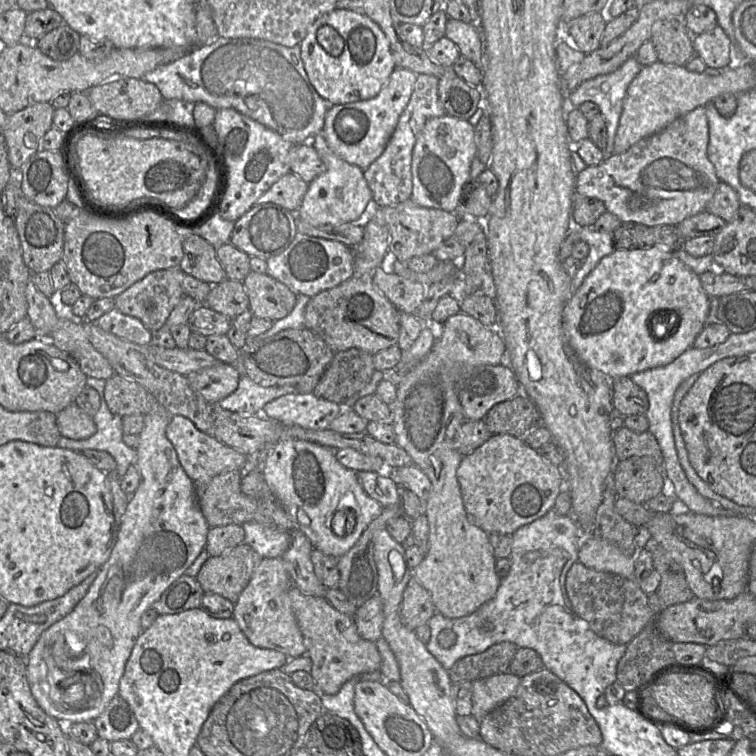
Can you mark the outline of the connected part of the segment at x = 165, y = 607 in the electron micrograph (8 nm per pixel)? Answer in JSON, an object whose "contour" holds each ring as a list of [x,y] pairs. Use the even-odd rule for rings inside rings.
{"contour":[[[181,575],[152,605],[159,614],[177,614],[189,609],[201,607],[203,590],[195,577]]]}

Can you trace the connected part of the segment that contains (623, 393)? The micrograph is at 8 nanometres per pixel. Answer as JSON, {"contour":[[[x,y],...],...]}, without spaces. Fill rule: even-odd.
{"contour":[[[630,377],[611,380],[611,397],[614,409],[624,416],[643,415],[649,408],[646,392]]]}

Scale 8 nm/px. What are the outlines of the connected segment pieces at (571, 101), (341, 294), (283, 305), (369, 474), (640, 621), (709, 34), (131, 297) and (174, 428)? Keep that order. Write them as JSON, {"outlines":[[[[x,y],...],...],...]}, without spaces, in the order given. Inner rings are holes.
{"outlines":[[[[630,57],[616,71],[584,81],[572,92],[565,94],[570,108],[579,108],[590,101],[598,105],[607,127],[607,145],[604,159],[614,154],[614,140],[623,111],[623,101],[632,80],[643,66],[636,57]]],[[[353,275],[309,299],[304,327],[321,337],[334,353],[357,348],[374,355],[397,344],[399,316],[399,310],[375,288],[369,277]]],[[[251,270],[242,282],[255,317],[280,320],[290,314],[297,302],[296,293],[267,273]]],[[[359,471],[356,473],[365,492],[371,498],[377,500],[382,507],[400,505],[399,486],[389,474],[375,471]]],[[[576,561],[566,574],[565,589],[574,612],[585,620],[599,637],[618,645],[627,645],[655,619],[648,595],[633,581],[599,572]]],[[[719,25],[693,36],[693,47],[709,68],[725,69],[733,64],[734,43]]],[[[179,267],[150,272],[117,295],[115,307],[123,314],[139,319],[150,331],[159,330],[165,325],[173,309],[186,295],[182,287],[185,275],[186,273]]],[[[181,415],[170,416],[165,434],[174,447],[184,471],[195,483],[195,487],[197,484],[206,484],[211,478],[223,472],[248,470],[249,457],[254,457],[247,456],[220,442],[213,435],[200,431],[190,419]]]]}

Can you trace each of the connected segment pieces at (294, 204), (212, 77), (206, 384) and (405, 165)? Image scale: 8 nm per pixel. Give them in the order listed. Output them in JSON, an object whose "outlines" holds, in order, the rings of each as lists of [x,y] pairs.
{"outlines":[[[[292,172],[284,174],[255,202],[255,205],[274,203],[295,212],[306,194],[308,183]]],[[[218,36],[212,43],[194,48],[180,59],[158,66],[142,79],[154,84],[164,99],[204,102],[216,110],[232,108],[276,132],[284,140],[301,144],[306,139],[313,139],[317,133],[322,133],[325,115],[334,104],[322,98],[310,83],[300,50],[300,43],[286,47],[261,39]]],[[[219,362],[215,366],[192,372],[186,377],[193,390],[208,403],[217,404],[237,389],[241,375],[237,365]]],[[[419,74],[417,76],[410,100],[400,115],[384,151],[363,170],[364,178],[372,192],[374,206],[394,206],[410,198],[413,190],[412,152],[417,136],[429,119],[446,115],[439,100],[438,83],[439,78],[434,75]]]]}

